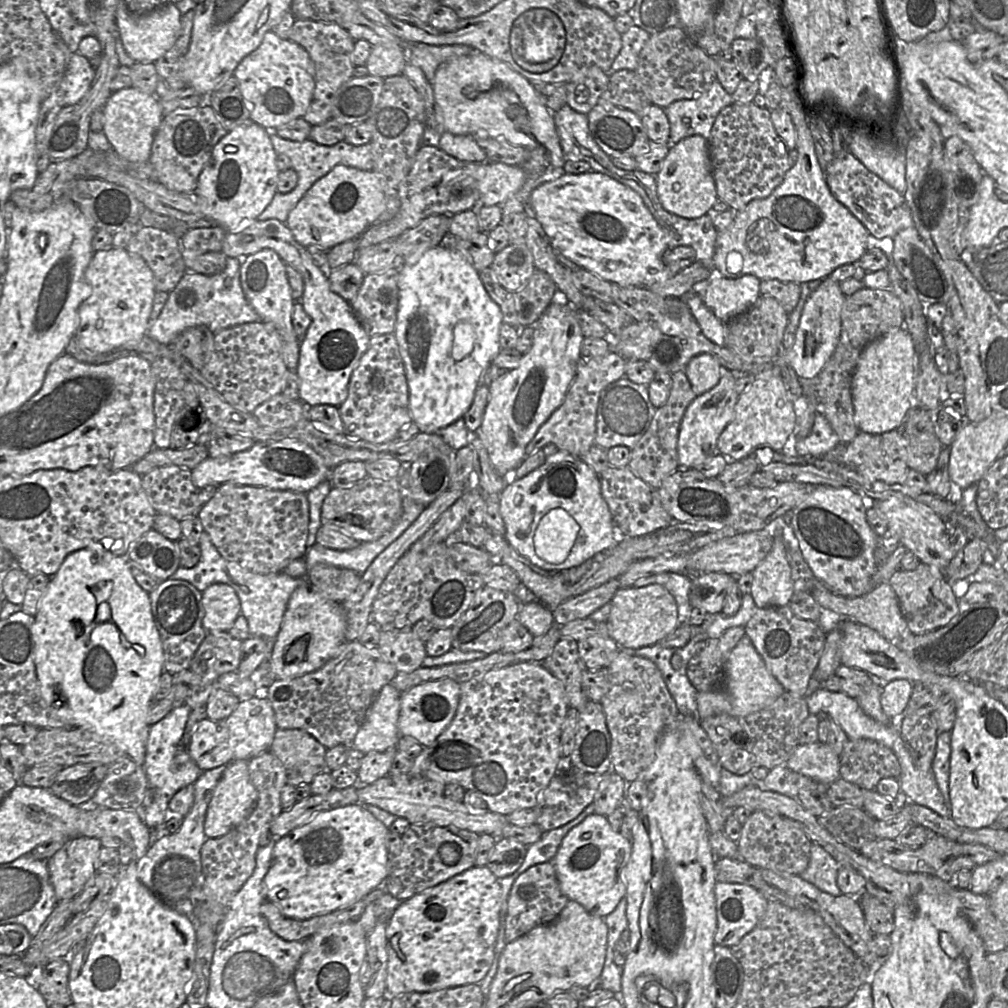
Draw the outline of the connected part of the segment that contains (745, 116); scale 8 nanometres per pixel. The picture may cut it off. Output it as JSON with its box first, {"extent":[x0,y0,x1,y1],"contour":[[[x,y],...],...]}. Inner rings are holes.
{"extent":[708,101,792,212],"contour":[[[753,101],[745,104],[732,103],[720,111],[712,126],[708,148],[717,198],[734,212],[743,210],[752,200],[768,197],[782,183],[785,174],[792,167],[788,150],[771,122],[770,111],[758,107]]]}

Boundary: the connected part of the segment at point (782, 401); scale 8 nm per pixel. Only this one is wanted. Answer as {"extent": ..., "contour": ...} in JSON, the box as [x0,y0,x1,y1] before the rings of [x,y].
{"extent":[717,365,797,461],"contour":[[[777,365],[754,375],[754,380],[740,394],[733,418],[717,441],[717,452],[729,461],[742,460],[759,447],[785,451],[791,446],[797,427],[796,413]]]}

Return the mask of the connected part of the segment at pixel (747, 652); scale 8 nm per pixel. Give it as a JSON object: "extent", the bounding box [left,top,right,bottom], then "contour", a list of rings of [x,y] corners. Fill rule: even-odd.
{"extent":[697,635,786,719],"contour":[[[745,635],[731,651],[724,668],[722,687],[710,692],[698,692],[697,705],[700,719],[716,714],[745,717],[773,704],[786,691],[770,673],[764,660]]]}

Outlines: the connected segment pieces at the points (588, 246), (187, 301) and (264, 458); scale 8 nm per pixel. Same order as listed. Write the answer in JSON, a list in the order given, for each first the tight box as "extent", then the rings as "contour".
[{"extent":[530,171,675,288],"contour":[[[593,171],[577,175],[564,173],[555,180],[543,182],[531,193],[530,208],[557,253],[603,280],[621,287],[650,288],[675,275],[662,259],[668,249],[664,233],[642,198],[604,174]]]},{"extent":[147,257,262,344],"contour":[[[228,257],[225,268],[218,274],[186,272],[169,293],[167,302],[156,321],[148,328],[147,335],[162,344],[169,344],[183,331],[195,326],[207,326],[215,335],[225,328],[262,321],[243,292],[241,264],[242,260]]]},{"extent":[192,440,331,493],"contour":[[[299,440],[257,441],[248,450],[229,457],[207,457],[192,471],[192,483],[197,489],[206,485],[234,483],[264,487],[274,490],[290,490],[308,493],[324,480],[328,480],[331,469],[323,458],[308,444]]]}]

